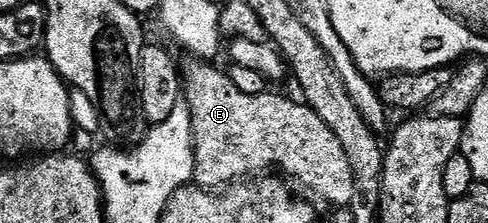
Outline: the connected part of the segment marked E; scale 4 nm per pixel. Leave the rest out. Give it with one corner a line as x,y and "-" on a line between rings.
193,59
190,62
183,69
183,101
193,123
193,153
197,156
195,181
200,188
217,191
266,171
280,171
286,178
294,177
303,188
310,189
327,204
349,206
355,195
355,175
347,159
347,151
343,151
343,143
339,143
335,131
331,131
331,127
327,127
327,123
315,115
310,105
280,97
272,91
243,95
243,91
231,83
224,68
216,69
213,63
205,59

